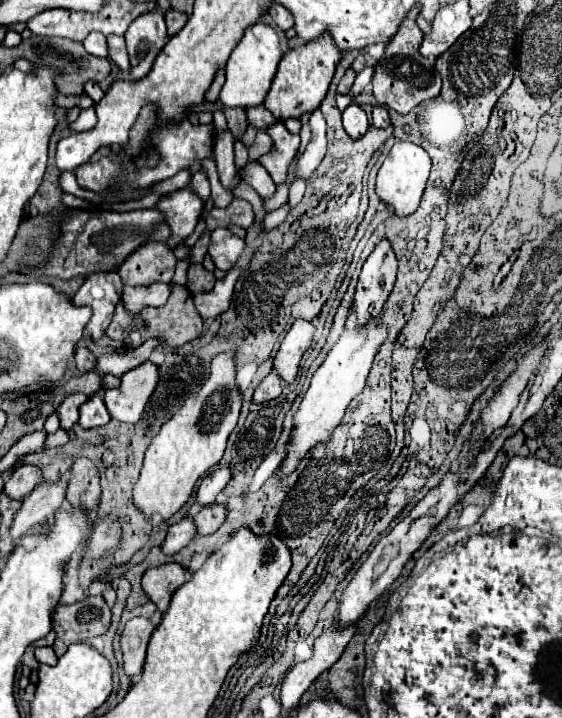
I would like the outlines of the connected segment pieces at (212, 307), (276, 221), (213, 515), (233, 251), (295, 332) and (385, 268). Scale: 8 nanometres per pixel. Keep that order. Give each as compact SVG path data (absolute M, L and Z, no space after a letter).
M231 269L226 273L224 279L218 279L212 291L206 291L202 295L194 297L194 305L198 309L198 313L204 319L210 317L218 317L220 313L224 313L230 307L232 301L232 289L236 285L236 281L242 271Z
M287 202L279 209L267 213L262 224L262 232L263 233L268 232L270 231L270 229L273 229L278 225L280 225L282 222L285 221L289 212L290 212L290 206Z
M212 503L212 505L206 505L198 511L198 515L194 517L194 523L198 527L198 535L208 535L208 533L214 533L226 519L228 515L228 509L224 505L218 505L218 503Z
M214 229L210 237L208 253L212 255L218 269L228 271L244 251L244 239L234 235L230 229Z
M298 317L290 327L290 331L286 333L274 359L274 367L286 383L292 383L296 379L302 355L312 343L312 335L314 335L314 323L304 317Z
M382 239L382 243L376 245L376 249L366 259L360 281L354 295L354 311L362 323L366 319L374 319L374 315L380 315L392 287L396 281L396 255L388 239Z

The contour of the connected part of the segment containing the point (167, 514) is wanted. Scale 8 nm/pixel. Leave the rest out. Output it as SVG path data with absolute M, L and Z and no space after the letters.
M234 353L216 355L212 359L210 377L200 391L190 395L152 439L146 449L140 477L132 491L134 505L146 519L170 519L190 499L196 481L222 459L226 441L238 423L242 405L234 379Z

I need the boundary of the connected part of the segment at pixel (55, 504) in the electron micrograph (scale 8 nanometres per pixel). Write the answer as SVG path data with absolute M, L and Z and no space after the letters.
M66 481L48 485L42 483L38 485L22 503L22 507L16 511L12 527L10 527L10 537L18 541L22 535L34 531L48 515L52 515L54 509L58 509L64 501L64 489Z

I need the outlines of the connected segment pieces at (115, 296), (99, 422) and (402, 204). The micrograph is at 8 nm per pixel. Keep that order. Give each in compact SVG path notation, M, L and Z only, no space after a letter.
M116 271L108 273L92 273L86 277L84 285L72 297L72 303L82 307L88 305L92 309L92 319L88 321L86 329L90 331L92 341L100 339L112 321L114 305L122 297L122 279Z
M92 395L82 407L80 407L80 425L84 429L92 429L92 427L102 427L110 421L110 413L104 405L102 395Z
M394 143L392 151L388 153L386 161L382 163L378 177L376 177L376 193L384 203L390 203L394 207L396 215L410 215L416 211L424 185L428 181L430 173L430 157L426 151L422 151L420 145L414 143Z

